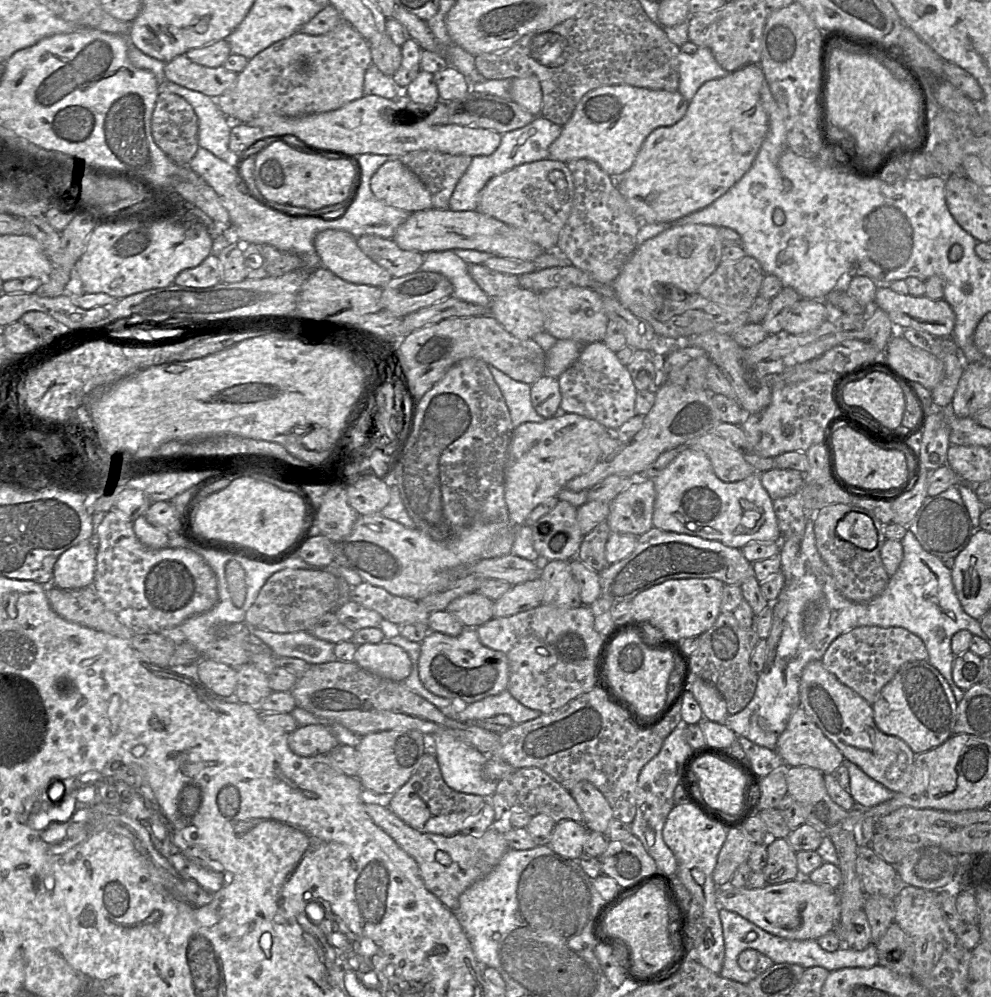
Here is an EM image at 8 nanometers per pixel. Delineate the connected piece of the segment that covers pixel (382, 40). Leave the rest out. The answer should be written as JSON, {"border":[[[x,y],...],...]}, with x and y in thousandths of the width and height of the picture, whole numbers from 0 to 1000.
{"border":[[[391,33],[379,34],[370,42],[373,47],[375,65],[378,65],[386,74],[396,77],[405,65],[405,48]]]}

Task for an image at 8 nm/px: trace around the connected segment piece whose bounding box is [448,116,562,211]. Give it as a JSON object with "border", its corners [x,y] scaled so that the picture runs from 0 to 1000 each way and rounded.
{"border":[[[543,116],[530,127],[507,134],[506,143],[497,154],[476,158],[474,166],[462,182],[455,196],[452,210],[456,212],[481,211],[483,195],[497,178],[521,166],[552,159],[555,145],[565,136],[566,132],[566,126],[547,116]]]}

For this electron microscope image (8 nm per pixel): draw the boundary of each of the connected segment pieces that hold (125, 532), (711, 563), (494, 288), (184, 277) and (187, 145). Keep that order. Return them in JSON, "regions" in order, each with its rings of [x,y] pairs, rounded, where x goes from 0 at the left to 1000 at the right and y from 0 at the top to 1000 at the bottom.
{"regions":[[[[113,510],[96,532],[97,573],[93,588],[106,609],[129,630],[138,635],[161,635],[180,629],[190,620],[208,614],[220,603],[219,581],[201,556],[188,550],[168,549],[154,552],[145,548],[134,532],[134,523],[123,513]]],[[[659,528],[644,539],[642,549],[635,558],[604,574],[605,599],[623,606],[637,603],[649,592],[676,581],[721,580],[731,586],[748,587],[759,577],[760,565],[750,558],[748,551],[735,549],[723,542],[669,533]]],[[[474,265],[472,271],[478,282],[495,300],[525,288],[524,277],[497,272],[488,265]]],[[[212,255],[197,269],[182,273],[176,285],[185,288],[210,289],[224,283],[224,269],[220,258]]],[[[160,93],[153,114],[152,133],[158,146],[181,165],[190,165],[201,148],[199,115],[185,97],[175,93]]]]}

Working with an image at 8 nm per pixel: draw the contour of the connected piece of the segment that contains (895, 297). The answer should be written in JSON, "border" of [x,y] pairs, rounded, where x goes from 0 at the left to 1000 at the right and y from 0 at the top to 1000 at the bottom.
{"border":[[[886,288],[882,306],[893,312],[905,331],[921,329],[946,338],[960,338],[964,315],[953,300],[912,296]]]}

